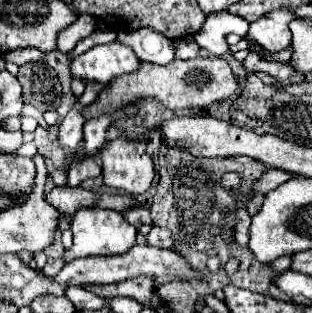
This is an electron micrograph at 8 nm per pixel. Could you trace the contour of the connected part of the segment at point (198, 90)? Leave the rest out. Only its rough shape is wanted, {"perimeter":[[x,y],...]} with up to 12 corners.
{"perimeter":[[222,57],[140,61],[112,79],[86,121],[138,99],[172,111],[230,99],[238,85]]}

